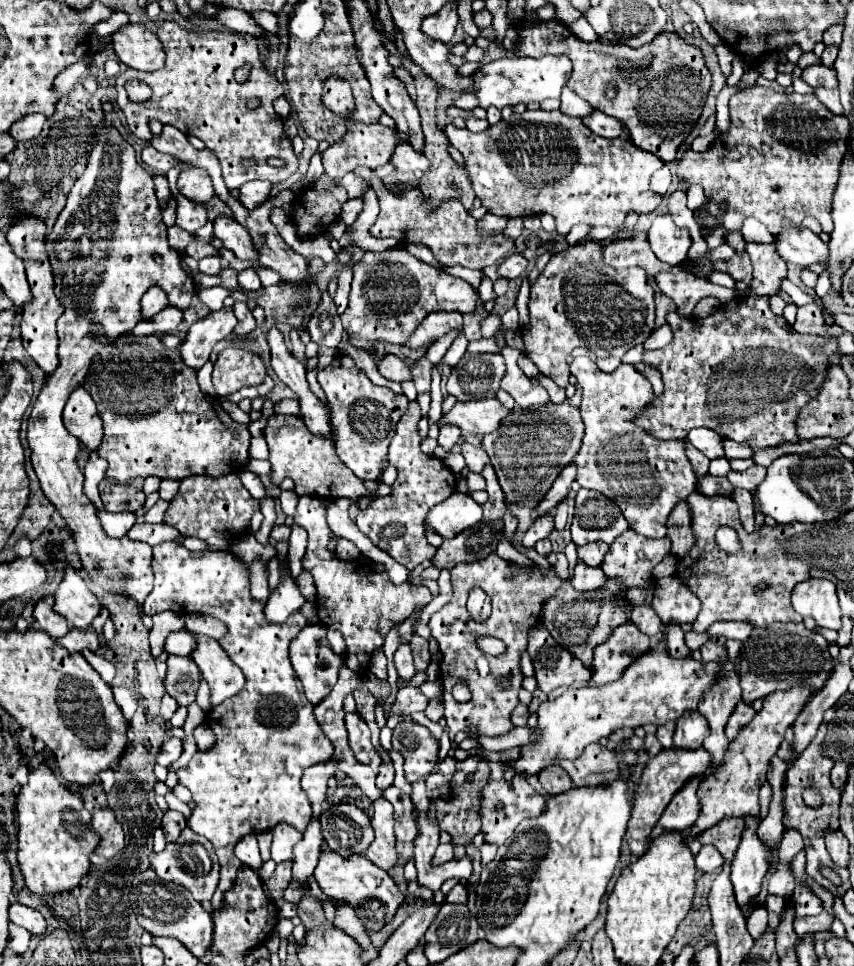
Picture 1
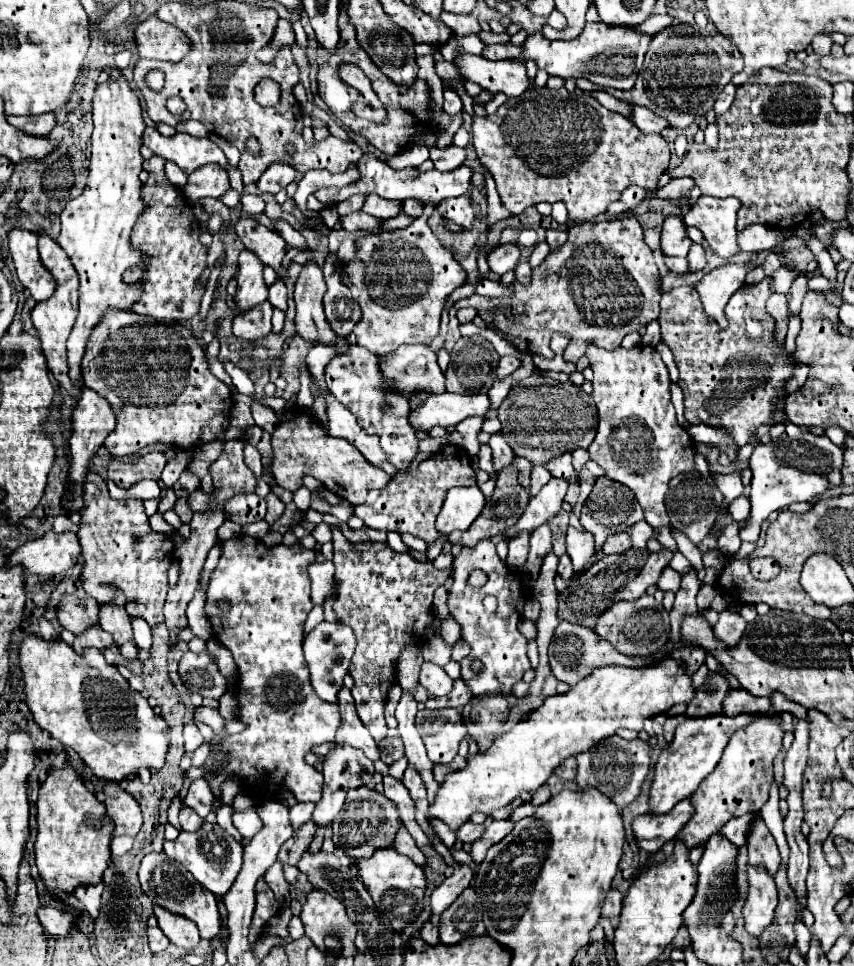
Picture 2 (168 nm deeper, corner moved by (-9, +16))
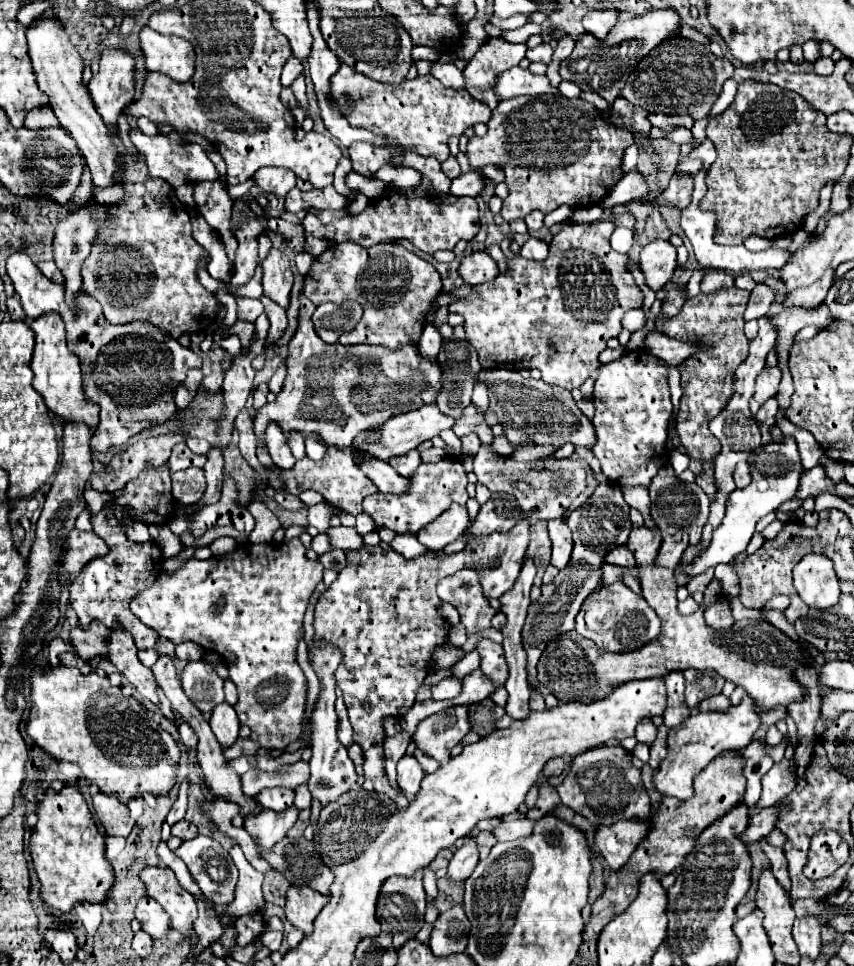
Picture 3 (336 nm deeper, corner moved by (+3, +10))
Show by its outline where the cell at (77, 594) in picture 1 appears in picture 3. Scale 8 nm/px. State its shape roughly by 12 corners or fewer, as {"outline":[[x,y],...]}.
{"outline":[[110,630],[110,662],[152,704],[156,678],[126,630]]}

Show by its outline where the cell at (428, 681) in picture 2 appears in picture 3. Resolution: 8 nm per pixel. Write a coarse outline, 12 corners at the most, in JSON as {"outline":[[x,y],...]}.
{"outline":[[446,678],[432,686],[434,700],[456,698],[462,680]]}

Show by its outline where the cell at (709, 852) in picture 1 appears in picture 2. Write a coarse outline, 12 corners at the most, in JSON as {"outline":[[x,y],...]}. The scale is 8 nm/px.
{"outline":[[750,816],[728,820],[720,830],[736,846],[744,846],[752,822]]}

